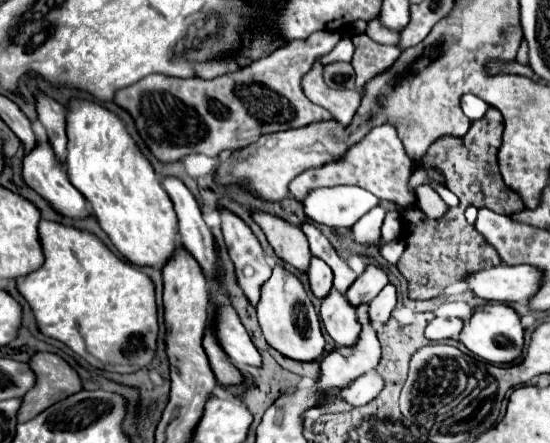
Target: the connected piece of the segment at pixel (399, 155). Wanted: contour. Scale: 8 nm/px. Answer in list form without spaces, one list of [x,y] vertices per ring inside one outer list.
[[[385,124],[385,126],[377,126],[359,144],[349,148],[341,162],[331,162],[331,164],[325,164],[321,168],[305,170],[301,176],[297,176],[289,184],[289,192],[297,200],[303,200],[315,188],[339,186],[339,184],[355,184],[355,186],[361,186],[361,188],[369,190],[371,194],[375,194],[381,200],[389,200],[389,202],[401,204],[401,206],[397,206],[397,212],[405,212],[403,206],[415,204],[415,194],[409,190],[409,176],[411,176],[411,172],[413,172],[413,164],[407,158],[395,128]]]

